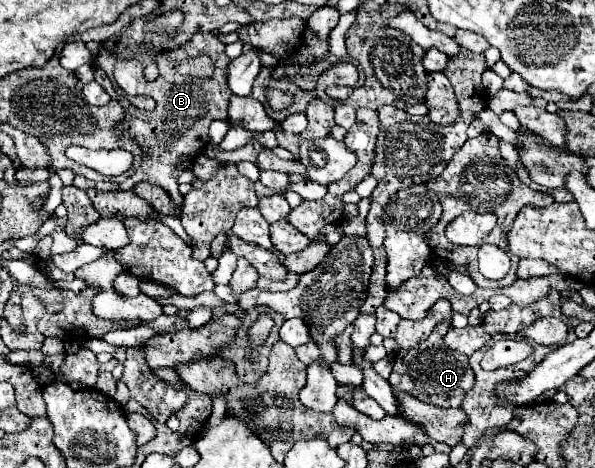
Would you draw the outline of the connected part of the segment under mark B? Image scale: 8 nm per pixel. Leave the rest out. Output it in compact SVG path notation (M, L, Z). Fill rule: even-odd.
M199 32L195 34L187 44L183 44L177 50L171 50L167 54L157 56L159 62L159 78L153 82L153 98L157 102L157 108L153 112L143 112L139 108L125 108L125 132L135 140L139 140L139 146L145 148L143 164L135 174L120 184L109 181L97 181L86 179L84 176L75 175L73 185L81 190L95 188L99 191L130 190L138 182L153 182L169 192L173 202L181 208L183 196L177 190L177 176L181 170L177 168L177 162L185 156L195 156L197 150L205 148L209 144L209 124L219 118L227 120L227 108L229 108L229 96L231 90L227 86L227 64L229 56L225 54L225 44L219 40L215 32ZM195 56L209 56L213 58L213 76L209 78L195 78L189 74L179 74L177 64L181 64L185 58ZM133 128L133 130L131 130Z

